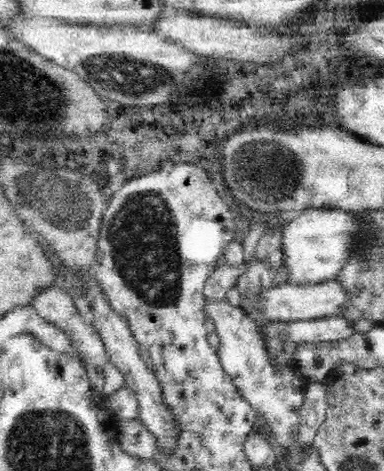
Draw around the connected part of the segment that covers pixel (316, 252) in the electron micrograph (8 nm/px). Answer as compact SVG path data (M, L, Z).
M310 209L301 215L285 221L281 229L279 245L283 255L282 267L287 269L291 286L307 286L334 280L347 258L354 253L355 240L361 233L359 219L350 212Z

